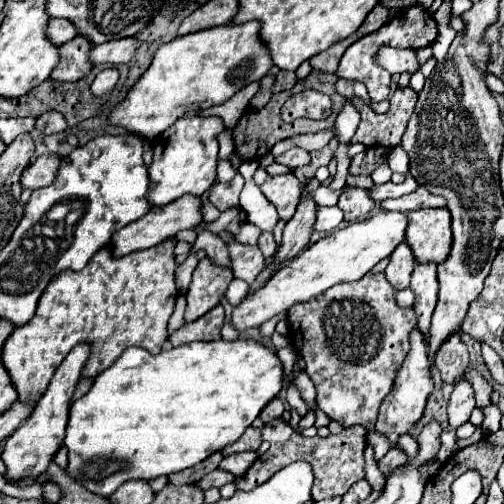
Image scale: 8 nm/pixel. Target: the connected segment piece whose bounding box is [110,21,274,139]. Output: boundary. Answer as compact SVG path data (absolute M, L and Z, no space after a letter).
M260 21L228 23L176 37L158 47L152 65L128 97L112 111L110 121L152 139L186 111L226 103L242 87L268 75L272 65L270 51L260 37Z

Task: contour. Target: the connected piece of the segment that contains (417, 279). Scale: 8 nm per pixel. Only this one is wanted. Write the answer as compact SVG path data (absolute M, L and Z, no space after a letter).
M418 263L412 273L412 291L416 293L416 303L414 311L418 317L418 327L420 331L428 337L428 327L430 327L430 317L436 307L438 299L438 275L436 275L436 263Z

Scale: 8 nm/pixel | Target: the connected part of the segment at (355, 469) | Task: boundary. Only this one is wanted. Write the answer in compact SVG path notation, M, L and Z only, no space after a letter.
M282 417L266 423L262 427L262 439L270 443L270 449L256 459L256 463L238 479L238 489L250 491L262 483L266 483L276 471L294 463L294 461L308 461L316 471L316 499L326 499L334 495L344 495L352 483L364 479L364 447L366 447L366 429L362 425L346 427L338 435L328 437L304 437L296 433Z

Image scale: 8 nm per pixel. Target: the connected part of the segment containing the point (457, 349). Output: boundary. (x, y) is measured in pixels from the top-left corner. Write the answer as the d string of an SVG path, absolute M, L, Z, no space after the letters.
M452 335L448 341L444 341L440 353L436 353L434 363L440 369L444 383L456 383L466 373L468 351L458 335Z

